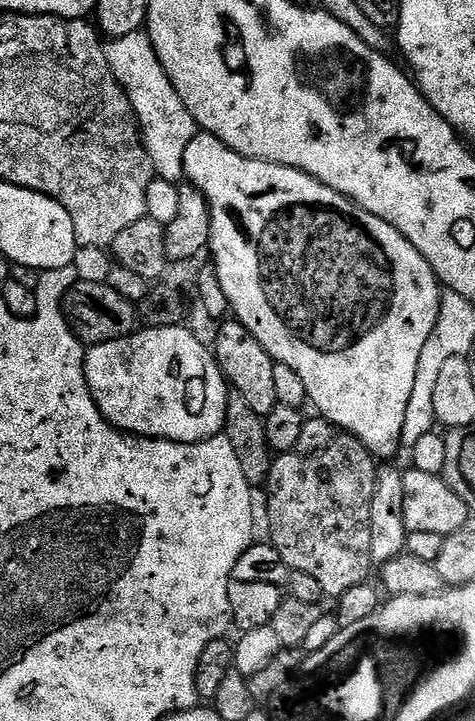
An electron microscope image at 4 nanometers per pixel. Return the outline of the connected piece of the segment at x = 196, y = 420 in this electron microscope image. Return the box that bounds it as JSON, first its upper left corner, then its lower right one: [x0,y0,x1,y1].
[84,326,230,444]

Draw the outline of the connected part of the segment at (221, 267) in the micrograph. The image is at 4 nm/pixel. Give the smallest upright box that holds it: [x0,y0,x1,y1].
[184,131,442,458]

